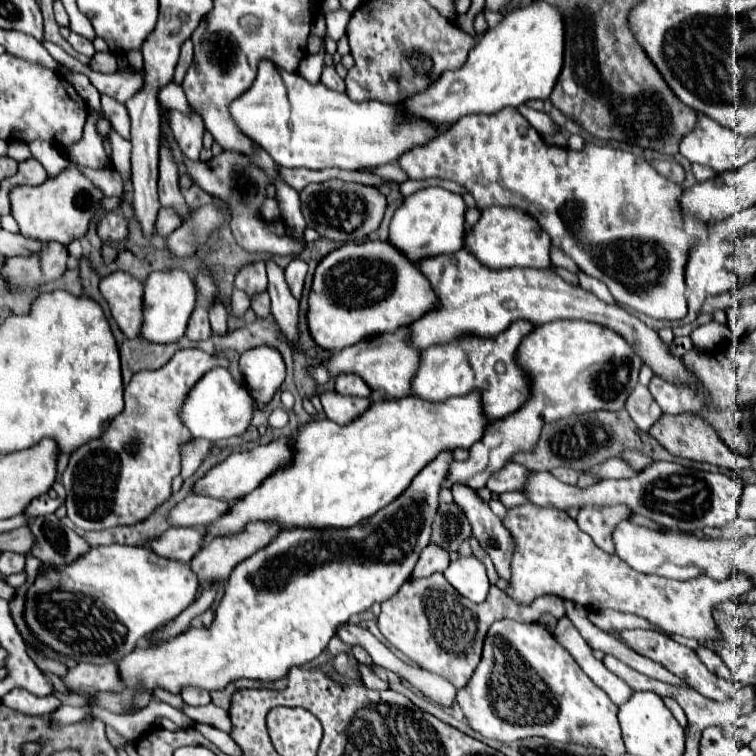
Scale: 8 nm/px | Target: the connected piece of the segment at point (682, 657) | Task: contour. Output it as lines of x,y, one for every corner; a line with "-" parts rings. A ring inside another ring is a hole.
623,630
619,636
631,650
635,650
639,654
645,654
647,658
651,658
655,662
665,664
673,674
677,674
683,680
687,680
693,690
697,690
699,694
703,694
706,698
720,702
727,701
734,697
736,692
744,686
740,682
735,682
735,680
728,681
719,678
713,672
709,672
705,668
705,664
699,660
695,650
691,650
691,648
687,648
687,646
683,646
683,644
679,644
679,642
671,640
669,636
663,636
659,632
653,632
653,630

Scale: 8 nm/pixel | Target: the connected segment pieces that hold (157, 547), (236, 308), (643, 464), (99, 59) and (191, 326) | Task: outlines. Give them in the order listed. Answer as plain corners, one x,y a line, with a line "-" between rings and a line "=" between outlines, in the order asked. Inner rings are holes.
169,528
161,536
147,540
147,546
161,558
189,562
201,550
203,528
=
234,288
233,296
231,296
231,312
235,316
241,316
247,308
249,308
249,296
243,290
=
625,452
625,454
621,454
621,458
625,458
637,470
643,470
643,468
647,468
651,464
651,458
641,454
641,452
=
95,52
95,56
89,62
89,68
93,72
101,72
101,74
113,74
117,72
117,60
111,52
=
197,306
189,318
189,324
187,324
187,338
189,340
207,340
213,336
213,330
211,330
211,324
209,324
209,316
207,316
207,308
203,306

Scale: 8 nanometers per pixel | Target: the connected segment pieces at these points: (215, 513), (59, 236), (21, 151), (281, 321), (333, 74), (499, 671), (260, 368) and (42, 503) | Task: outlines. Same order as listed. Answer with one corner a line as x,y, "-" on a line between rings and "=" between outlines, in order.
191,494
171,508
171,512
167,514
167,522
171,526
209,526
213,524
213,520
221,518
227,508
227,502
=
67,168
59,176
49,176
49,182
41,186
15,186
9,192
11,216
21,234
25,238
41,242
55,240
61,244
69,244
87,232
91,218
101,208
101,198
103,194
77,168
=
11,142
11,144
9,144
9,158
17,160
17,162
21,162
21,160
25,160
25,158
31,158
27,144
25,144
25,142
=
267,260
267,276
269,286
267,292
271,296
271,314
285,332
285,336
295,342
297,340
297,310
299,302
293,298
289,284
285,282
285,270
277,266
273,260
=
325,66
323,68
323,76
321,76
321,82
331,88
331,90
337,90
337,92
345,92
345,82
343,78
339,78
335,66
=
509,618
493,622
483,642
481,662
477,664
477,670
473,672
467,686
457,692
457,704
461,706
465,718
469,720
469,726
475,732
499,742
543,736
557,742
575,742
581,746
605,748
617,754
625,752
617,720
617,706
581,670
575,658
571,658
571,654
555,640
555,636
539,622
517,622
=
269,346
245,350
239,358
239,370
247,390
253,394
253,402
257,402
257,410
265,408
273,400
275,392
285,380
283,358
=
41,494
41,496
37,496
35,500
33,500
33,504
29,504
27,508
25,508
25,514
29,516
29,518
37,518
37,516
41,516
41,514
51,514
51,512
55,512
57,508
59,508
59,500
57,498
51,498
49,494

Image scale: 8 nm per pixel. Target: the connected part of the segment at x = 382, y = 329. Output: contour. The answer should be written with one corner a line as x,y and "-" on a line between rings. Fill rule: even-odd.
389,242
345,244
325,256
313,276
307,326
311,338
325,350
343,350
365,338
409,326
429,312
437,298
427,278

